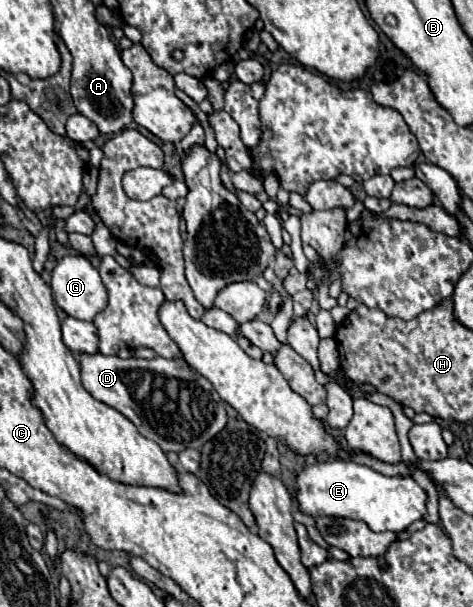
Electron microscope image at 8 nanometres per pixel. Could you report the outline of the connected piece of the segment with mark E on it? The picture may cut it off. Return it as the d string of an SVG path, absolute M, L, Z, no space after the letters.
M325 461L305 467L297 475L297 499L301 511L319 517L349 517L365 521L373 531L403 531L427 513L427 493L409 477L387 477L353 461Z

